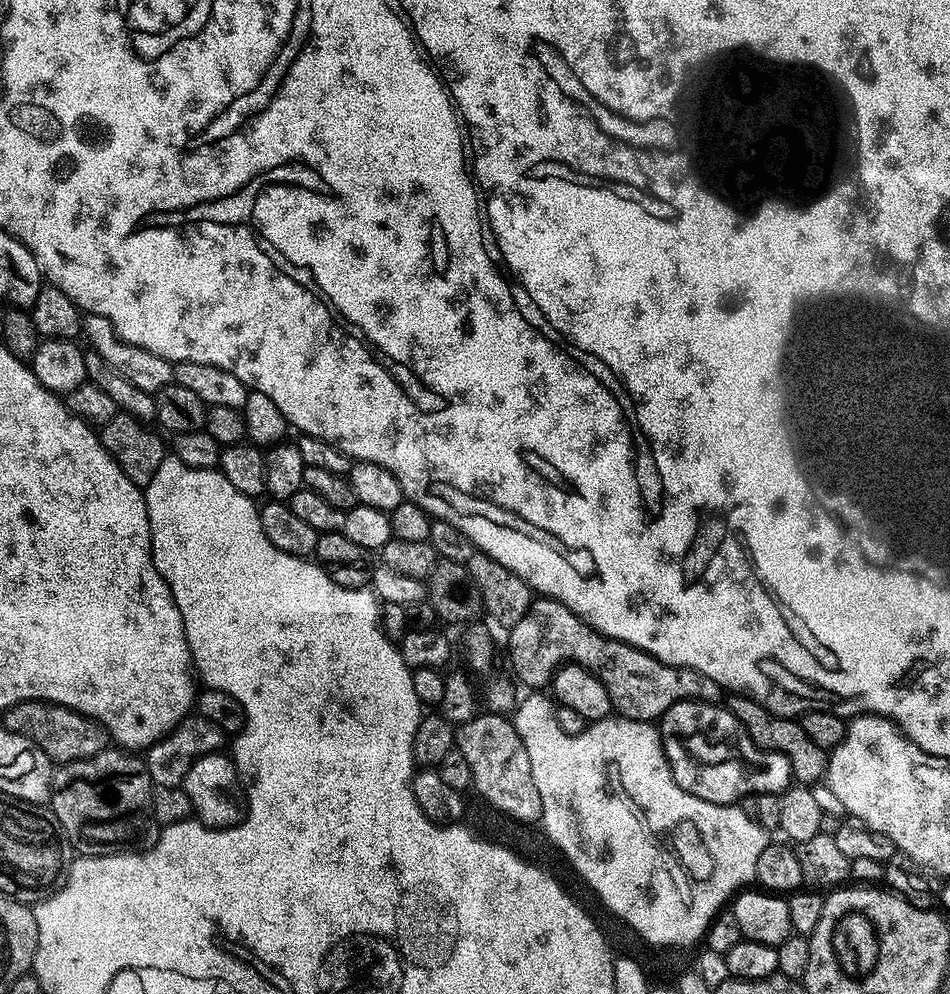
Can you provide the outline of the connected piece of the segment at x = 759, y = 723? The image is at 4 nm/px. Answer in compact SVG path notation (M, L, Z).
M732 694L729 697L729 700L726 700L728 711L734 714L734 718L738 718L738 722L746 730L746 734L759 748L767 752L782 754L786 758L786 762L790 762L792 779L797 785L811 786L821 783L825 779L829 753L817 746L807 736L806 730L802 730L799 719L774 716L766 706L762 706L751 696Z

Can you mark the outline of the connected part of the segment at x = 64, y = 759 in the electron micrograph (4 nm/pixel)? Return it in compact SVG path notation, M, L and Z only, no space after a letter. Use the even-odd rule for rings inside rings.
M33 700L3 713L2 724L14 734L34 742L34 746L38 746L60 766L96 756L110 744L110 737L104 731L104 725L97 724L92 717L84 716L73 708L50 704L46 700Z

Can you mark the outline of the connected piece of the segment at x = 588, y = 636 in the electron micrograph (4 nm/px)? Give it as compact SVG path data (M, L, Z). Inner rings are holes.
M533 599L522 622L514 625L507 636L512 672L528 690L547 689L552 683L552 675L563 664L580 664L606 686L613 709L626 720L656 722L670 710L670 706L683 700L701 700L704 704L720 704L722 700L721 686L714 682L714 678L693 668L664 664L641 648L603 636L557 600Z

